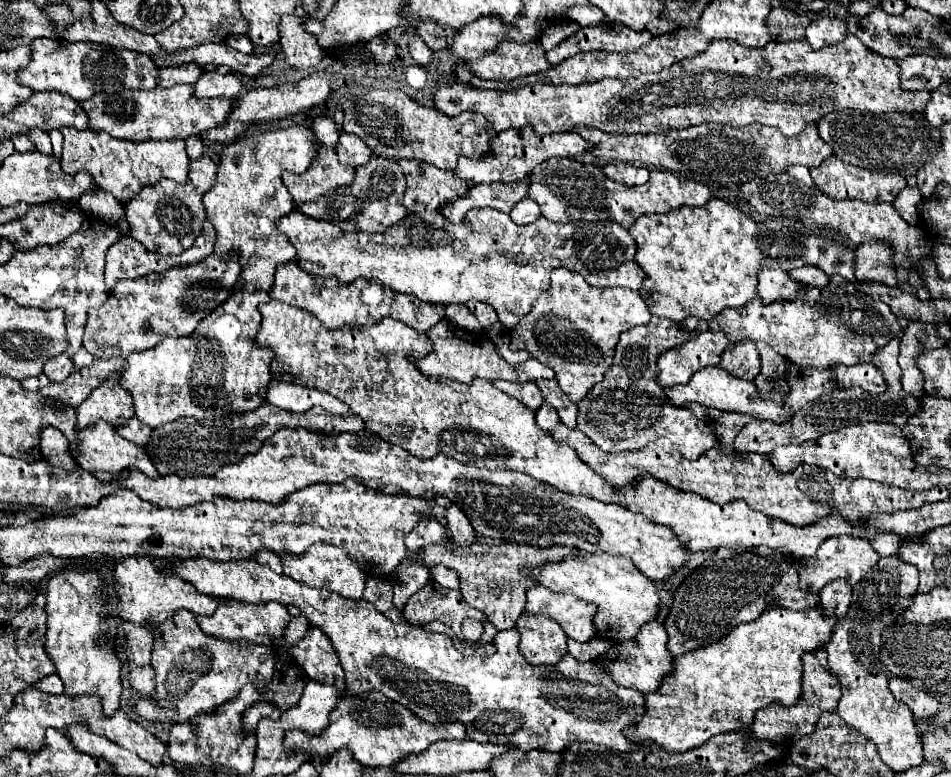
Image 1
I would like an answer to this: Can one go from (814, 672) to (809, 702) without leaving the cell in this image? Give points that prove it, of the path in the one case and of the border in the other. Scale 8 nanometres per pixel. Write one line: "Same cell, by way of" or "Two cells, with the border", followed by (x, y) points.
Same cell, by way of (807, 687)

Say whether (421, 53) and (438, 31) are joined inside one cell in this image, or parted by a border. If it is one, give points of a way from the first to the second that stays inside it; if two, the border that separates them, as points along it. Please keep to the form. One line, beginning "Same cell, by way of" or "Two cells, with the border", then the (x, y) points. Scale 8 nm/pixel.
Two cells, with the border (413, 32), (418, 34), (424, 40), (424, 43), (435, 52)

